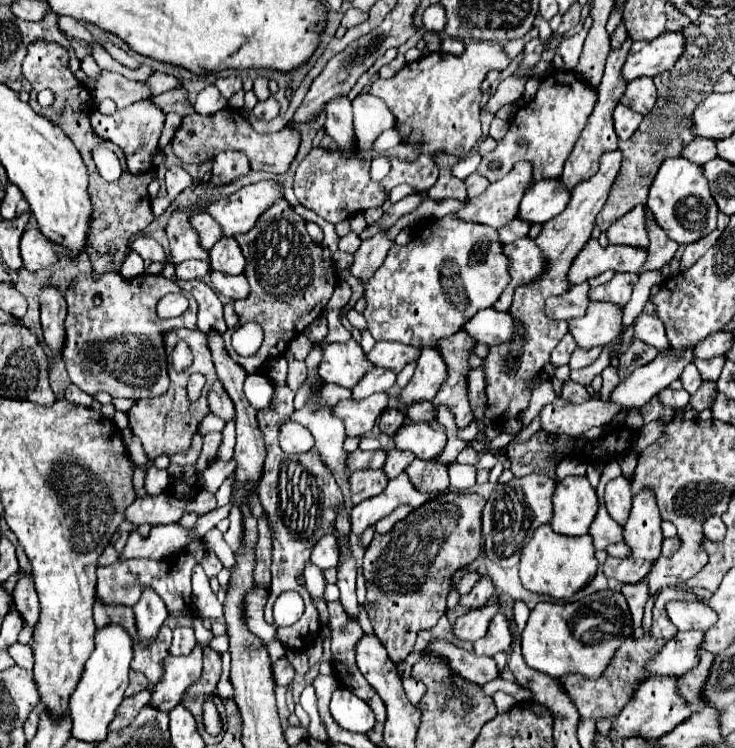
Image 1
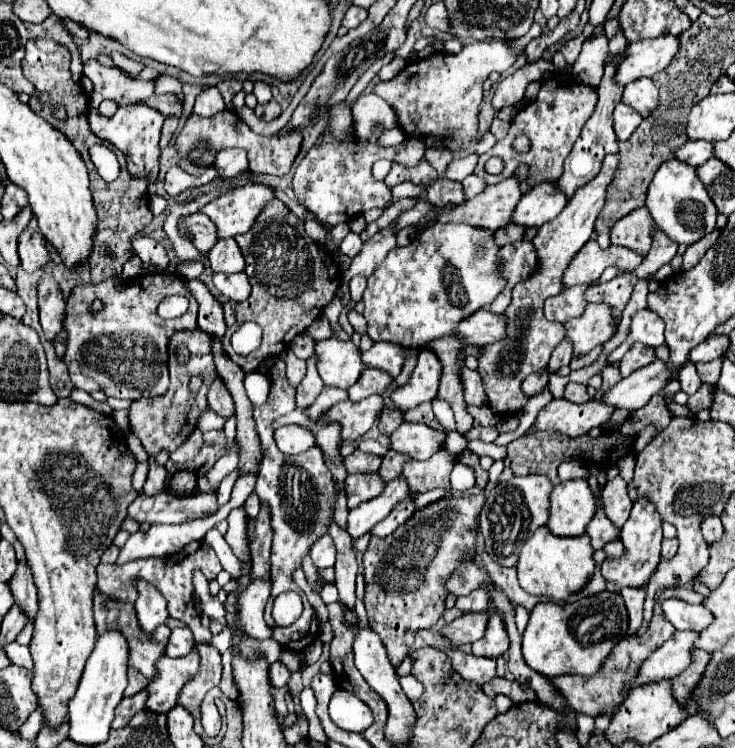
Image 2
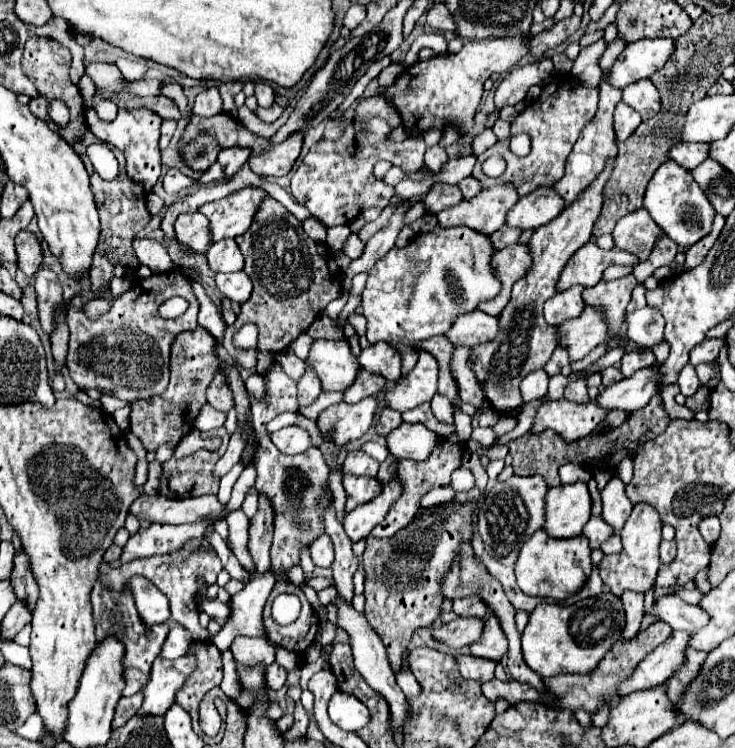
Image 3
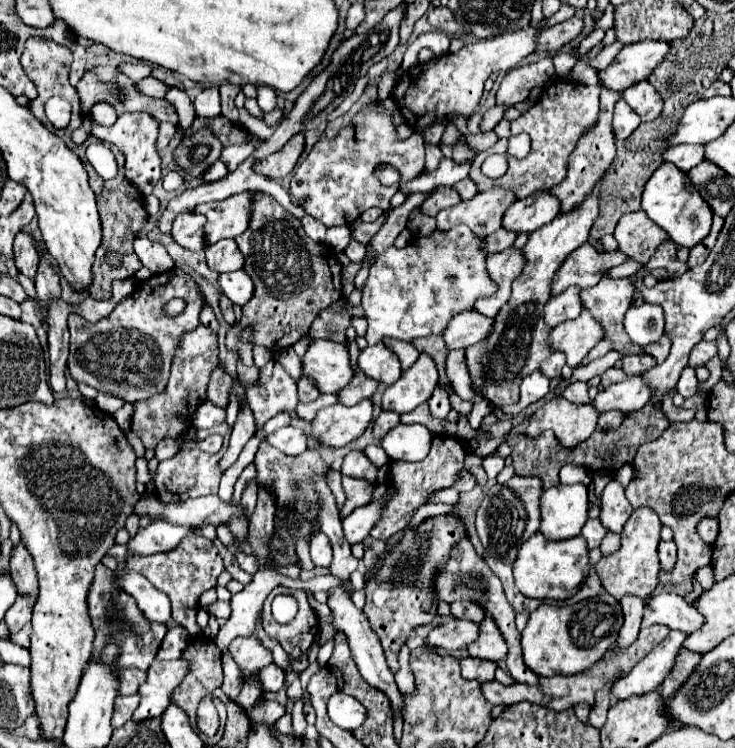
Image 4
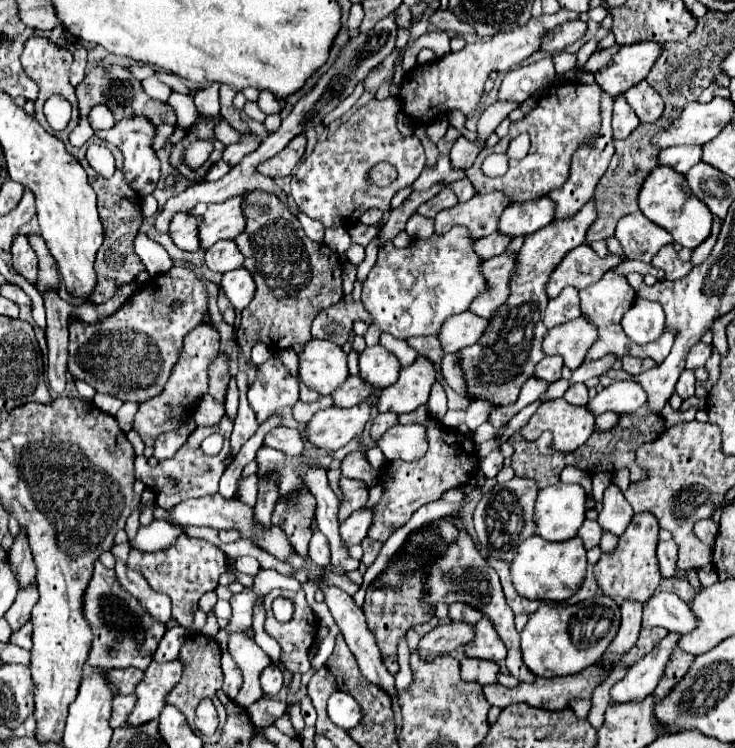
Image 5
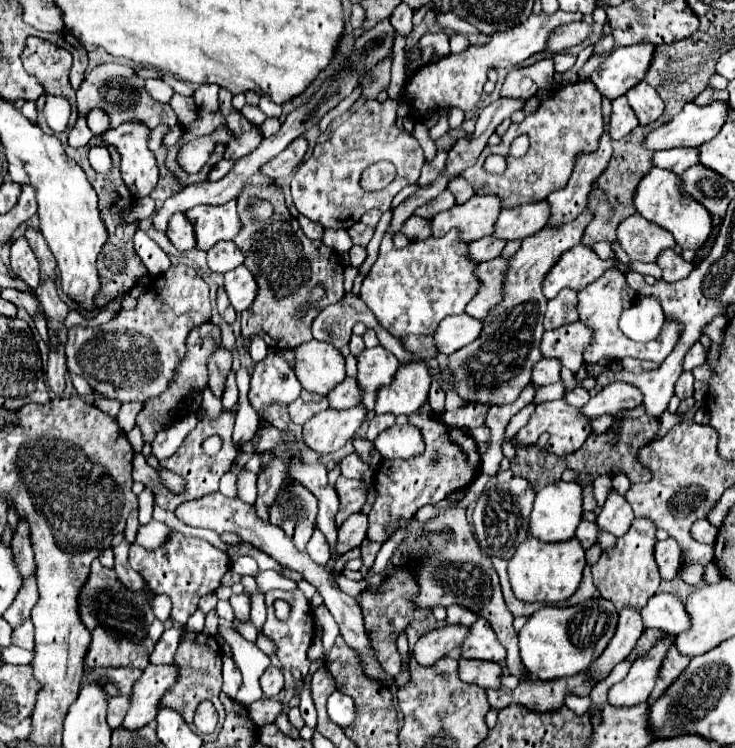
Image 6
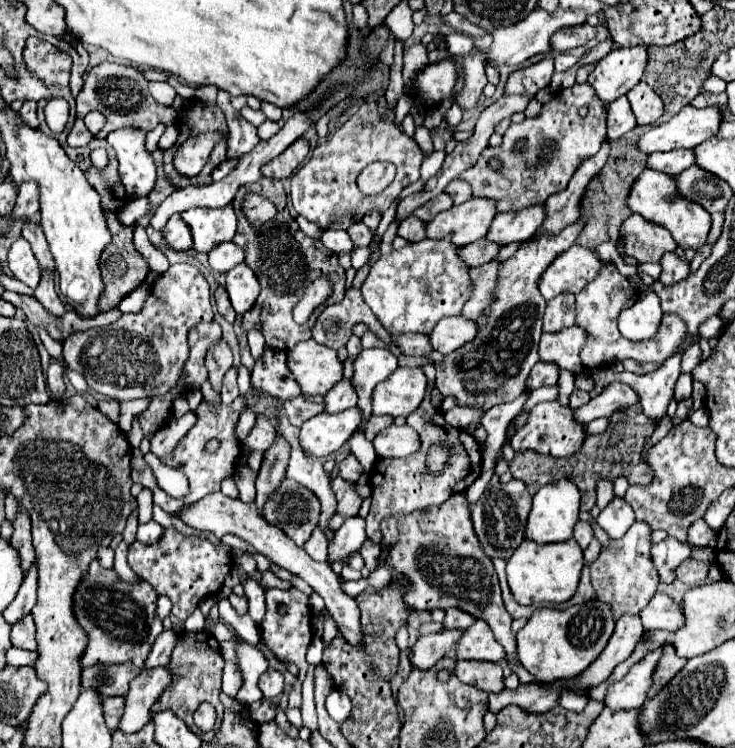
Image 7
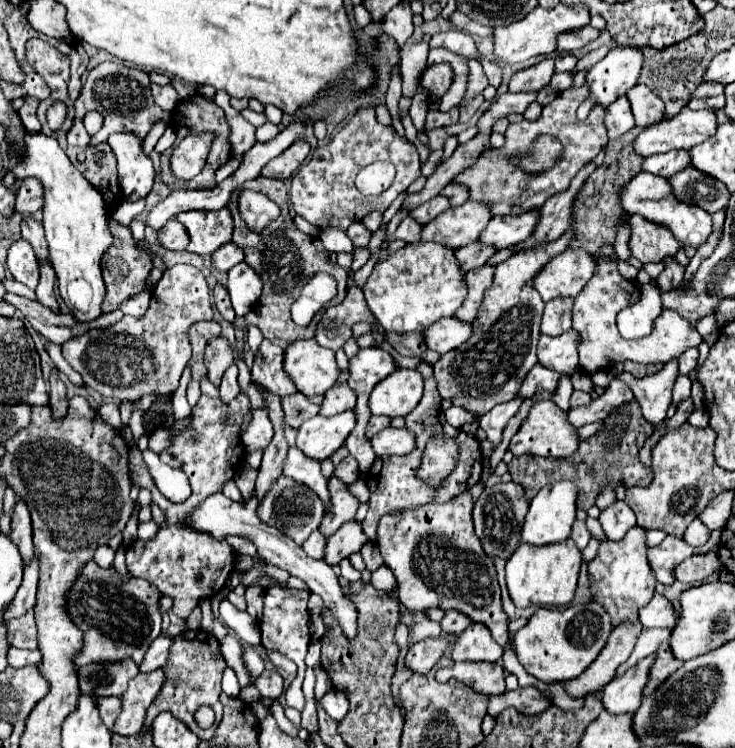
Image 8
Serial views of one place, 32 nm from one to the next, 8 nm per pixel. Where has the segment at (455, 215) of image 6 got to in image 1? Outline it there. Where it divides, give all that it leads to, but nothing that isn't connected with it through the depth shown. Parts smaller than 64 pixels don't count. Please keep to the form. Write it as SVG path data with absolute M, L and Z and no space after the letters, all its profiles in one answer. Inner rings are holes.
M518 162L510 174L490 184L480 196L468 200L464 208L456 212L458 220L476 222L492 228L502 228L514 220L518 202L532 182L530 162Z

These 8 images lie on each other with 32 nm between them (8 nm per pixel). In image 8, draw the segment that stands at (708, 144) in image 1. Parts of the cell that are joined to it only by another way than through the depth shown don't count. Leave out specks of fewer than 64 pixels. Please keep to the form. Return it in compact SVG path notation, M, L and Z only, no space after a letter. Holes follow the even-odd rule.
M670 150L666 154L652 154L650 158L642 162L642 170L662 176L662 178L670 178L678 174L680 170L684 170L686 166L690 166L688 158L690 156L686 150Z

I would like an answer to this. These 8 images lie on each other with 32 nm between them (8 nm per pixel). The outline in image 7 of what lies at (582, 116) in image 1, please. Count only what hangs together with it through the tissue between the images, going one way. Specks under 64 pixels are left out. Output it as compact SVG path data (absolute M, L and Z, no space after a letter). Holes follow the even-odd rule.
M574 84L572 88L560 90L548 104L544 104L544 106L542 106L542 112L540 112L536 118L526 118L526 120L520 122L520 124L510 124L510 128L508 128L506 134L504 134L502 146L498 146L498 148L488 146L488 148L480 154L478 162L476 162L472 168L464 170L458 178L470 184L474 198L490 198L490 200L494 200L494 202L496 202L496 212L518 212L518 210L524 210L524 208L528 208L528 206L544 204L548 196L564 190L564 188L568 186L570 178L574 176L574 172L578 170L578 166L580 166L586 158L592 158L592 156L600 150L600 146L602 146L604 140L606 140L606 110L604 110L602 102L598 102L598 98L594 98L594 90L590 90L588 84ZM582 106L588 106L586 118L578 118L578 110L580 110ZM544 138L554 138L554 140L560 144L560 148L550 154L550 160L548 160L546 164L538 164L540 142L542 142ZM520 140L524 140L524 146L522 146L520 152L516 152L516 144L518 144ZM490 158L498 158L498 160L502 162L502 168L500 168L500 170L490 168L490 164L488 164Z

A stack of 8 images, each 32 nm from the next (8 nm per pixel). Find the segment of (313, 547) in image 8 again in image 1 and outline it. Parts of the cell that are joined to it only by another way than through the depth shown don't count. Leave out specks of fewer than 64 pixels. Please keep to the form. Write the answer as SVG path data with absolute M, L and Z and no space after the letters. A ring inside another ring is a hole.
M330 534L322 536L316 546L312 548L312 564L316 564L318 568L326 570L338 564L338 546L334 542L334 538L330 538Z

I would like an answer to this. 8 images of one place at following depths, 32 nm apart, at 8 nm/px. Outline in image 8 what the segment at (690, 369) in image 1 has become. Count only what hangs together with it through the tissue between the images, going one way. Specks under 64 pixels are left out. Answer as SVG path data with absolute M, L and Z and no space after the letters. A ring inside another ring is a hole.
M678 376L676 382L674 382L674 388L672 388L672 404L680 404L682 400L690 398L690 388L692 388L692 382L688 376Z

